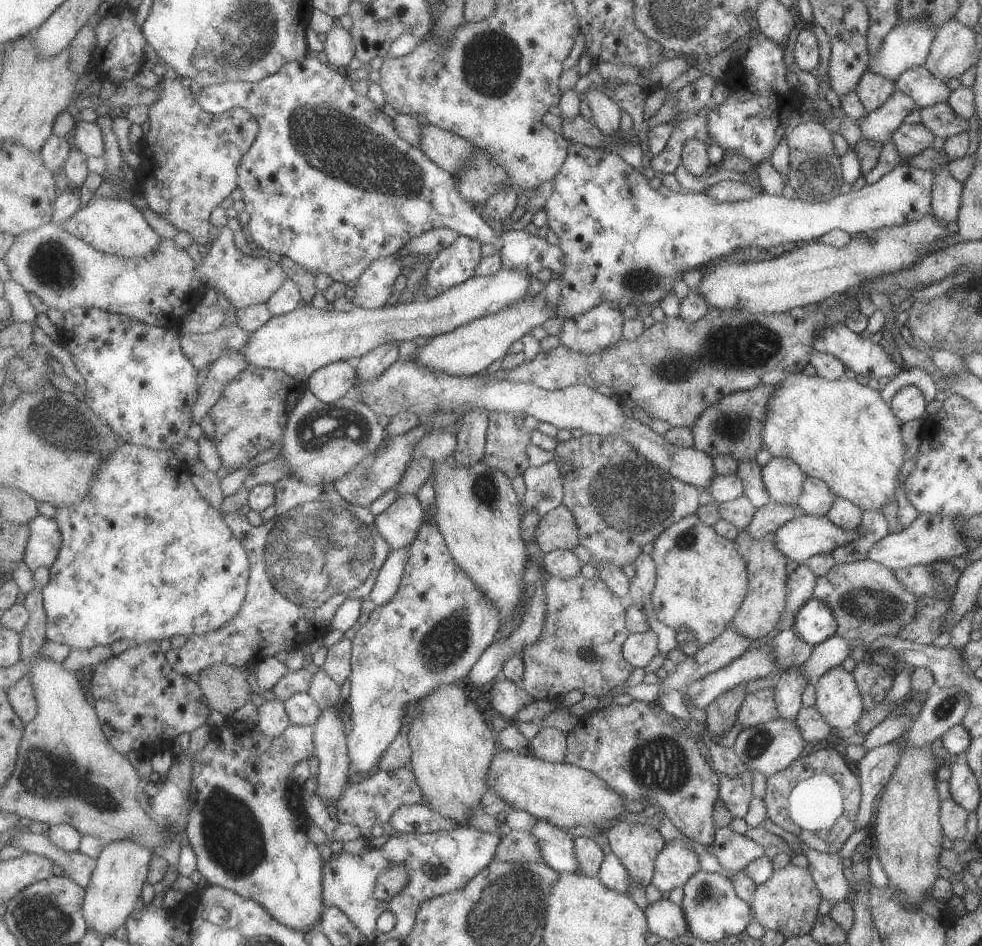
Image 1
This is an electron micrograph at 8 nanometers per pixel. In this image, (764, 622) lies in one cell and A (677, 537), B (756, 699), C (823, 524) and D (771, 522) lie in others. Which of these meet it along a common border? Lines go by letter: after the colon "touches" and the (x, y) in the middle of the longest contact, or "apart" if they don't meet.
A: touches (746, 580)
B: apart
C: touches (778, 549)
D: touches (754, 537)

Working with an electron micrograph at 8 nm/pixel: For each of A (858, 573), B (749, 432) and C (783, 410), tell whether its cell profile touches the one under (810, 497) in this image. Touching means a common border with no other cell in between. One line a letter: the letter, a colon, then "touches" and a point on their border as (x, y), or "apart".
A: apart
B: apart
C: touches (823, 483)

